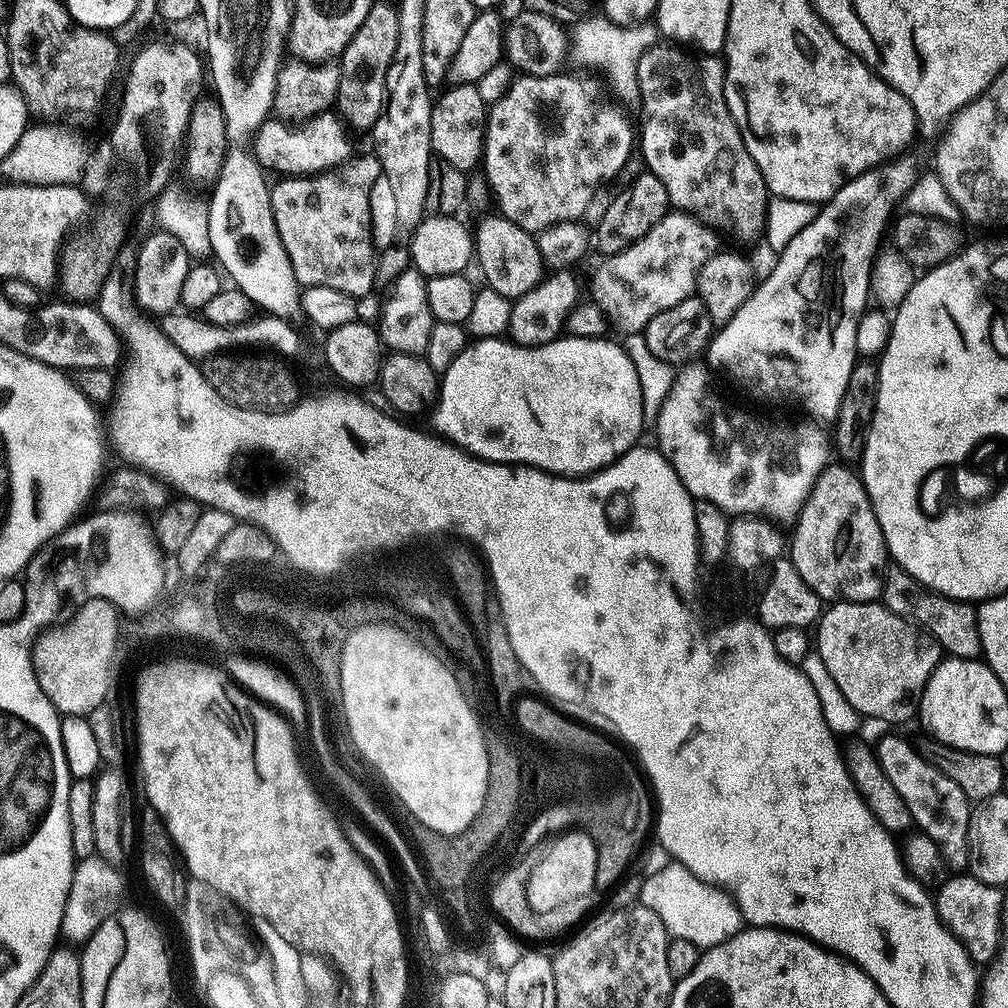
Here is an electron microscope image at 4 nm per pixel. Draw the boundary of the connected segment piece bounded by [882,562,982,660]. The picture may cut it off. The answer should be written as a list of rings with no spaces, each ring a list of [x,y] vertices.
[[[889,563],[884,573],[884,591],[882,593],[884,607],[903,620],[919,626],[923,631],[929,632],[936,639],[941,649],[949,657],[958,660],[974,660],[982,653],[982,638],[978,634],[977,605],[966,600],[955,600],[927,588],[901,568],[899,564]]]

